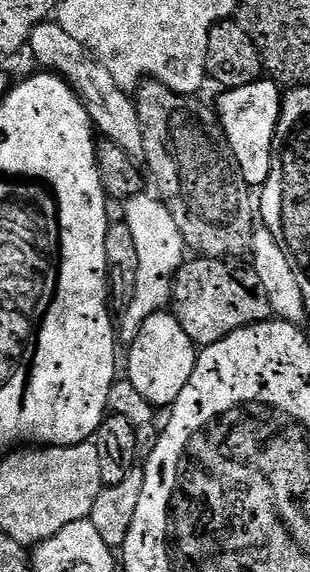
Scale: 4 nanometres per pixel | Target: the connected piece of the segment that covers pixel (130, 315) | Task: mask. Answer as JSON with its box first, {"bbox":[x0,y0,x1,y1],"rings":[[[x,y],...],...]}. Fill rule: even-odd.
{"bbox":[117,194,185,345],"rings":[[[154,194],[134,195],[126,200],[126,223],[133,232],[133,245],[137,245],[137,285],[133,289],[133,301],[121,313],[123,320],[118,320],[117,335],[124,344],[130,345],[137,337],[141,325],[153,313],[164,310],[172,302],[175,275],[185,262],[185,244],[181,229],[177,229],[177,221],[173,221],[173,213],[164,205],[162,199]]]}

